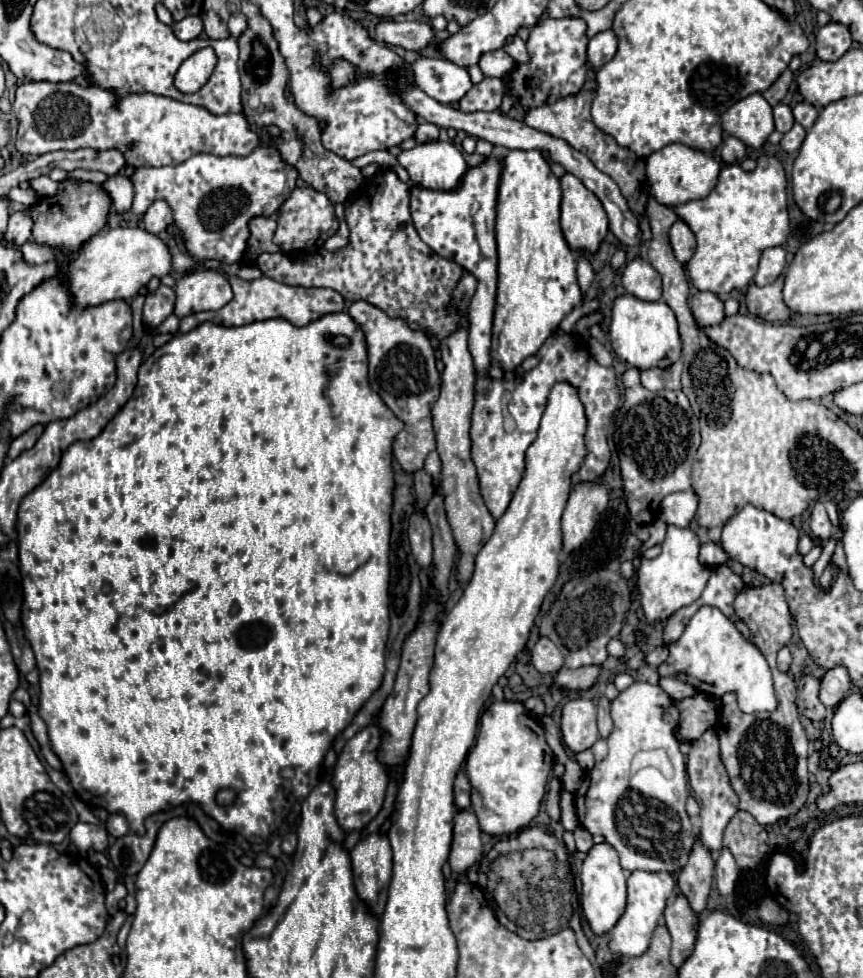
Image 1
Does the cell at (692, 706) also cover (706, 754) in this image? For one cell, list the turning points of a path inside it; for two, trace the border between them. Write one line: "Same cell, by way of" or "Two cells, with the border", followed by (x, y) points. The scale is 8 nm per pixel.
Two cells, with the border (691, 743), (699, 739), (699, 737), (703, 735), (705, 731), (715, 729)

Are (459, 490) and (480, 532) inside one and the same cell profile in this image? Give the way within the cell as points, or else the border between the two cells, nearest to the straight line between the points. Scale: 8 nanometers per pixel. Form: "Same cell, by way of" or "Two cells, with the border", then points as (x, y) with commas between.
Same cell, by way of (468, 528)

